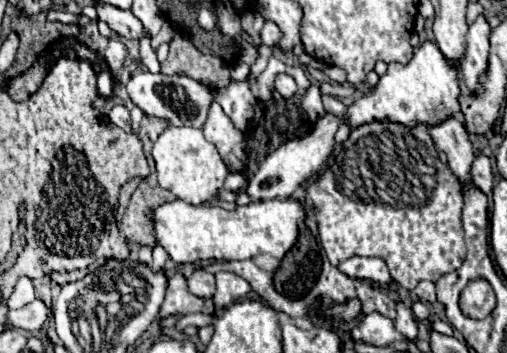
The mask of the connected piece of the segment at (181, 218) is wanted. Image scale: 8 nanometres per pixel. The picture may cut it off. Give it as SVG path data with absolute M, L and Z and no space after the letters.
M182 200L164 202L152 210L152 232L168 256L180 264L198 260L248 260L258 254L282 258L298 238L298 222L306 218L302 204L292 200L260 200L228 212L220 206L192 206Z

